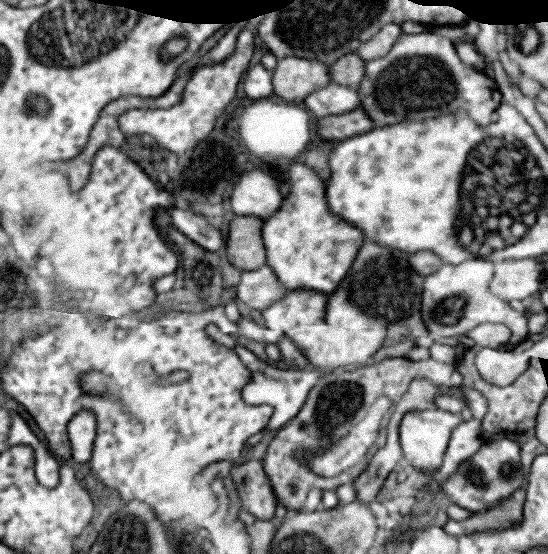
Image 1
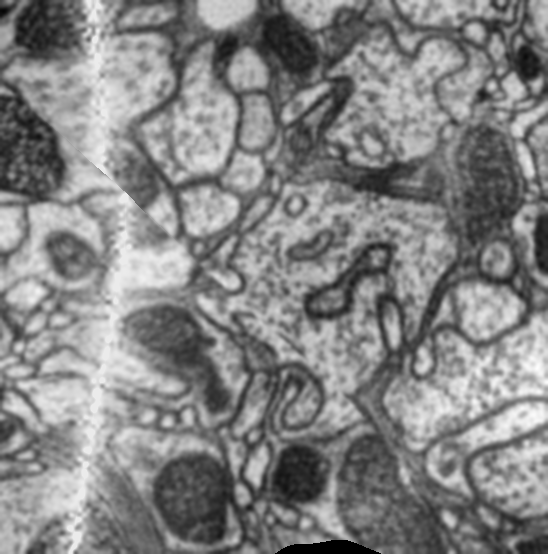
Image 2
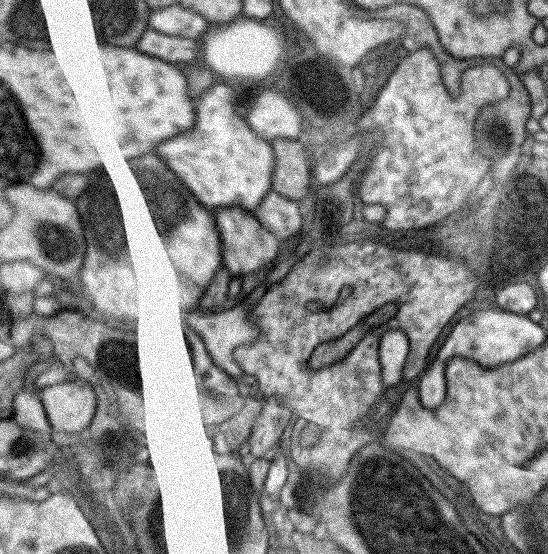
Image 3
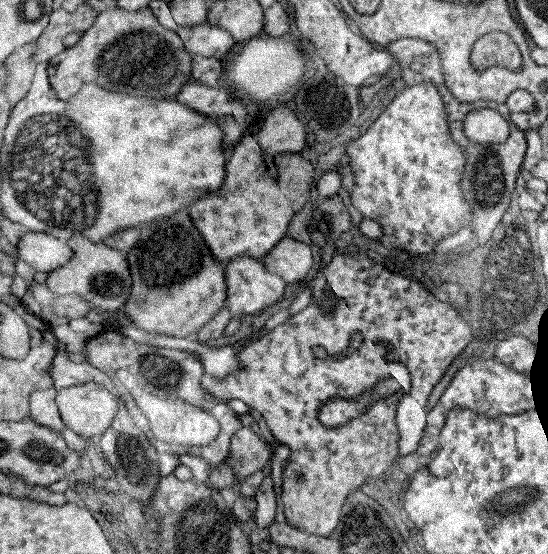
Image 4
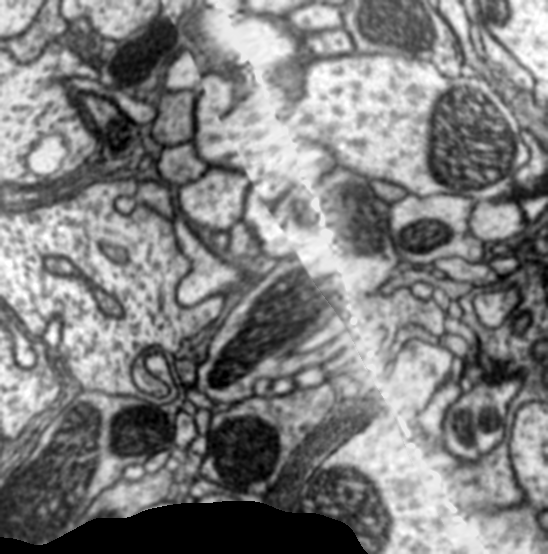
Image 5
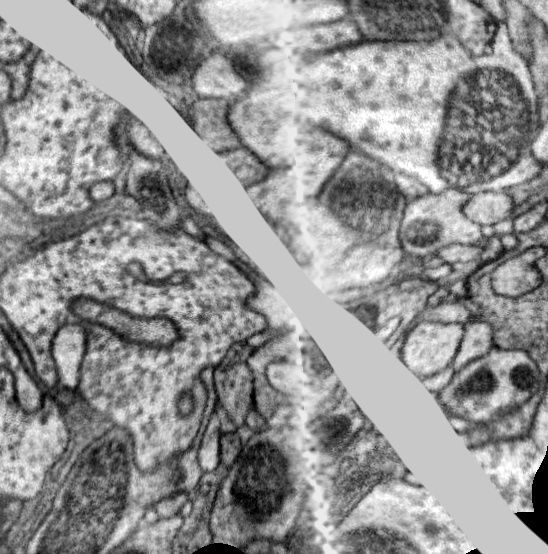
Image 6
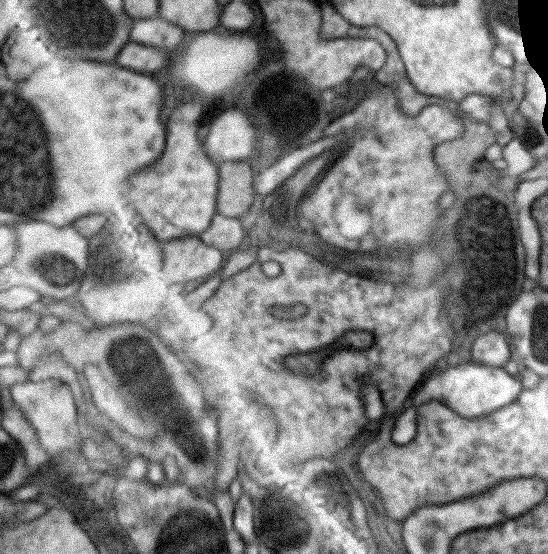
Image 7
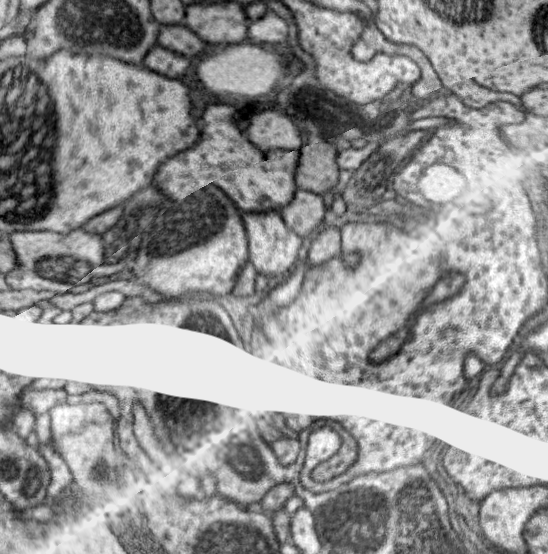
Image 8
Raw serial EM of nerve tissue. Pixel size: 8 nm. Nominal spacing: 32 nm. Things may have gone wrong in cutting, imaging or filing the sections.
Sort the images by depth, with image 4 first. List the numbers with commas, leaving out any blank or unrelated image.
4, 6, 3, 1, 2, 7, 5, 8

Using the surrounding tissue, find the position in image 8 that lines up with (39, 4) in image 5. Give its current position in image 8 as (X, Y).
(438, 72)

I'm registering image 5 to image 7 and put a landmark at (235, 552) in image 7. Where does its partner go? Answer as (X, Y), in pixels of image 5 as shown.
(199, 450)

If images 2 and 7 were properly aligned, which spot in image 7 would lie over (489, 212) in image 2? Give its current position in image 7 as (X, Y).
(486, 302)

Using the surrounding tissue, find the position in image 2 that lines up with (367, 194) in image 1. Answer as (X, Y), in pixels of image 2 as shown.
(130, 90)

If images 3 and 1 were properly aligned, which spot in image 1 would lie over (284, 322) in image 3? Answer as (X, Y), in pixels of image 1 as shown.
(217, 388)

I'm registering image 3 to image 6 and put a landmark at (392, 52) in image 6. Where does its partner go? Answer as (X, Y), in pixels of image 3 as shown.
(109, 57)

